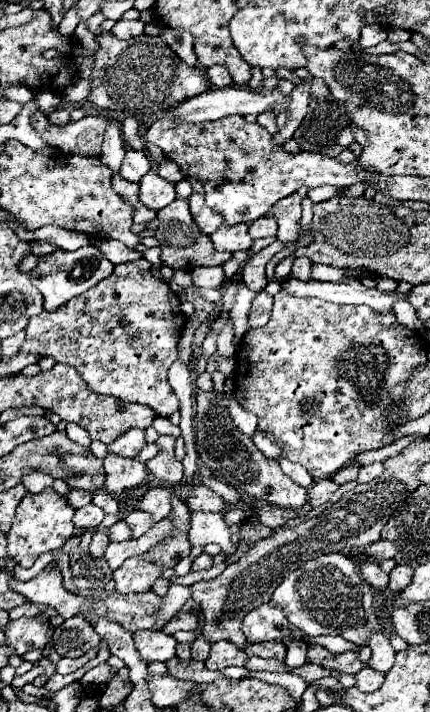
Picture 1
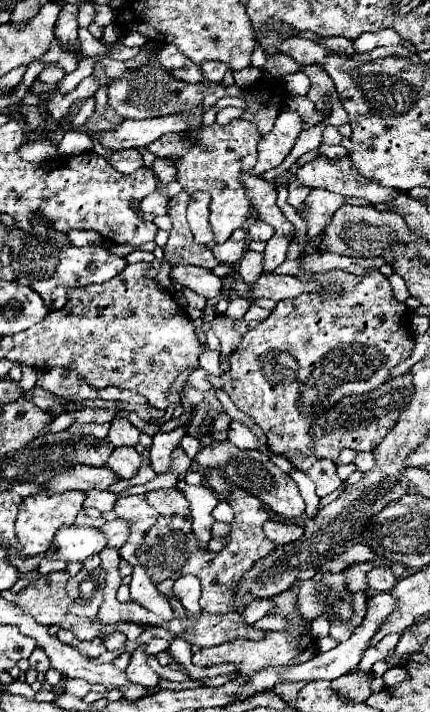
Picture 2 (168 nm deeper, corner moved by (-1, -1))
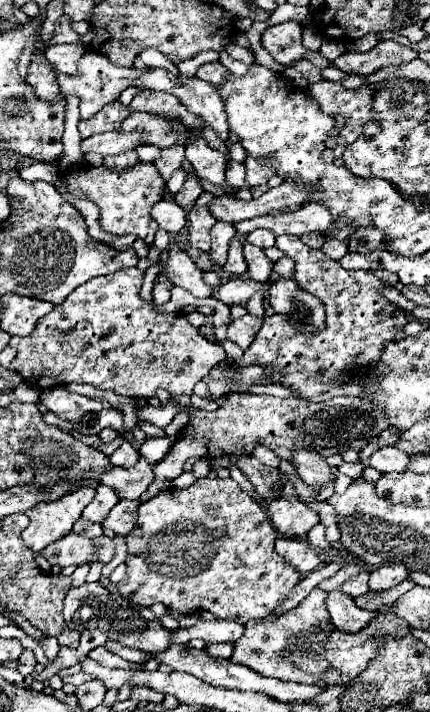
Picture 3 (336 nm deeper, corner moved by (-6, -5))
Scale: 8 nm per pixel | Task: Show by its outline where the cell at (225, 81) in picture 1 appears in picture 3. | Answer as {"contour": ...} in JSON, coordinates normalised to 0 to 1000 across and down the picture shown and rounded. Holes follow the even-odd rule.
{"contour":[[[512,86],[465,91],[460,100],[456,100],[456,105],[460,105],[465,111],[474,111],[474,114],[484,114],[484,117],[493,117],[493,119],[512,119],[516,111],[521,111],[521,103],[526,103],[526,100],[521,100],[521,94],[516,94]]]}

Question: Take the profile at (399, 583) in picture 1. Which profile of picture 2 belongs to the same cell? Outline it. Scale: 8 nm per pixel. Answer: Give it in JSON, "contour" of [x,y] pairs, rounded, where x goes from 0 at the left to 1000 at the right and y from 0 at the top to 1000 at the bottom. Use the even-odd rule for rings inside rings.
{"contour":[[[872,796],[858,808],[853,808],[853,819],[867,830],[905,830],[919,824],[923,813],[914,810],[909,799],[905,796]]]}

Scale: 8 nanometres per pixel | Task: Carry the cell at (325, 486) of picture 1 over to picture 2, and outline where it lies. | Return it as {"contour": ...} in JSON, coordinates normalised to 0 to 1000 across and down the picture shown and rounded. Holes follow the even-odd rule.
{"contour":[[[760,645],[733,647],[733,653],[714,662],[714,670],[737,681],[737,695],[756,698],[770,690],[779,690],[798,676],[779,664],[779,650]]]}

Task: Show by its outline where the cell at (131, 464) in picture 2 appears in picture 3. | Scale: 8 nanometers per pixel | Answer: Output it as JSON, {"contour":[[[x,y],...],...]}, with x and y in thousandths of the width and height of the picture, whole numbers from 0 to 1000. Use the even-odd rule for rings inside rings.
{"contour":[[[288,619],[288,622],[256,639],[256,650],[260,650],[265,656],[288,656],[288,659],[312,656],[321,645],[326,645],[326,642],[321,642],[321,633],[316,633],[298,619]]]}

